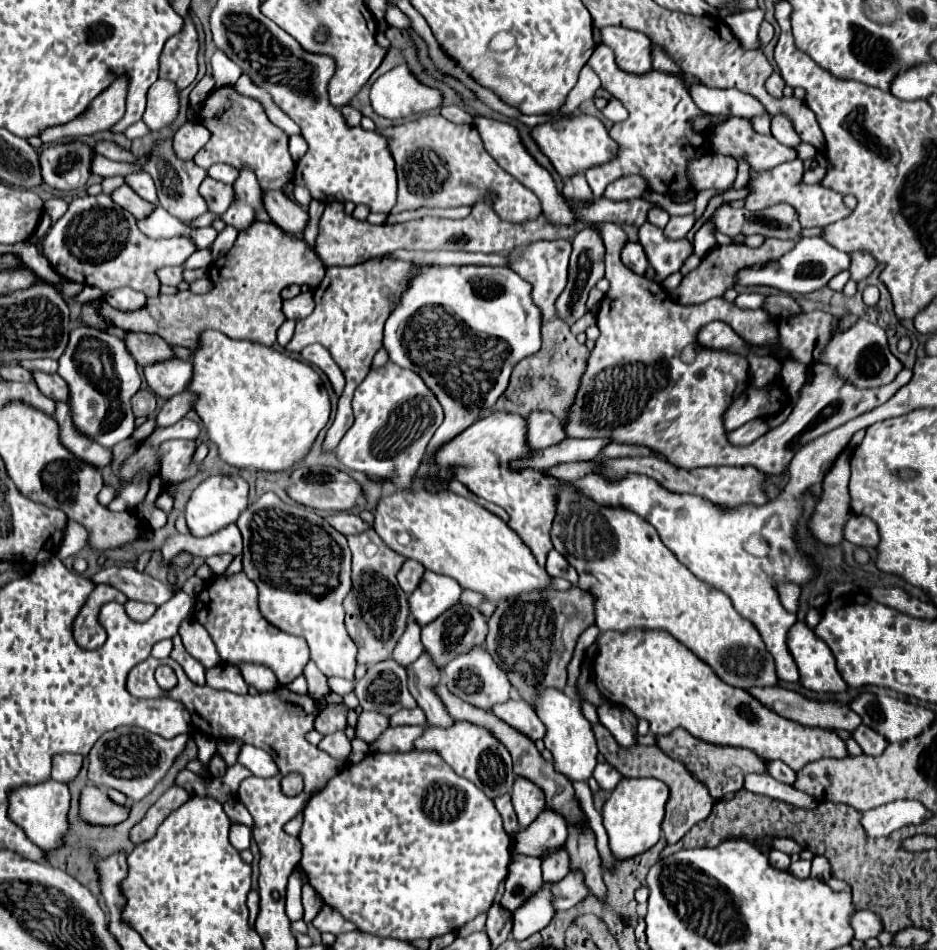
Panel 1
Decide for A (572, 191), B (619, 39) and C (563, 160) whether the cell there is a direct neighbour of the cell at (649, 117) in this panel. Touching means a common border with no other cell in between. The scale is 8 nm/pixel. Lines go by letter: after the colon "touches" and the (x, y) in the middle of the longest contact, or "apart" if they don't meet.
A: touches (588, 185)
B: touches (618, 65)
C: touches (607, 160)

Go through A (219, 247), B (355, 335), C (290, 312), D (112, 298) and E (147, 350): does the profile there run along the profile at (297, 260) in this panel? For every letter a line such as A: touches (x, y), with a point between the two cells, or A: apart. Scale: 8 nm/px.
A: touches (228, 249)
B: touches (322, 278)
C: touches (282, 310)
D: touches (122, 309)
E: touches (152, 333)

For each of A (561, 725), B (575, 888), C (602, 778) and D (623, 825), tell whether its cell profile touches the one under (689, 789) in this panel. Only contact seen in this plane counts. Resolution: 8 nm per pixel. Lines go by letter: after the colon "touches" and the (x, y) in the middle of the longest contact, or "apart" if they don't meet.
A: touches (595, 738)
B: apart
C: touches (614, 768)
D: touches (666, 799)

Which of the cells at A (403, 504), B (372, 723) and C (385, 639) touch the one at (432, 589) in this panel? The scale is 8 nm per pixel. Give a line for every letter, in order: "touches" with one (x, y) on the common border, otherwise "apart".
A: touches (446, 576)
B: apart
C: touches (407, 607)

